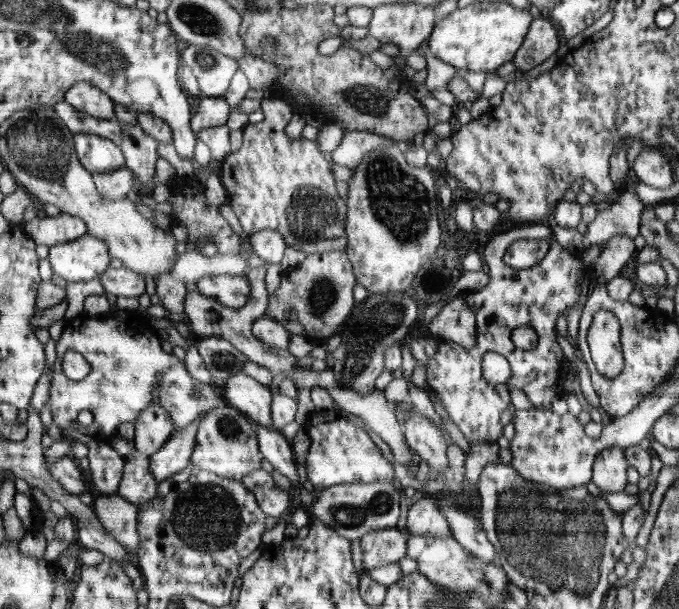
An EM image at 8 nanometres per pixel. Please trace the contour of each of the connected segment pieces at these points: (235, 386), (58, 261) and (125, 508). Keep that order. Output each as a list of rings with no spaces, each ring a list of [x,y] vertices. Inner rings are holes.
[[[242,372],[229,378],[224,384],[223,391],[223,398],[228,406],[239,409],[266,427],[272,426],[273,396],[268,386],[258,383],[253,377]]]
[[[89,234],[77,240],[50,247],[47,257],[56,276],[64,278],[67,282],[80,282],[100,278],[109,268],[109,262],[112,260],[110,252],[106,242]]]
[[[101,494],[90,506],[106,532],[136,557],[141,550],[139,507],[118,494]]]

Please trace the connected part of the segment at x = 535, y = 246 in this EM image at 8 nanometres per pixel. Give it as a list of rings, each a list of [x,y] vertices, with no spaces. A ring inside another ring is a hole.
[[[552,230],[550,239],[520,239],[510,245],[502,261],[511,268],[524,269],[536,266],[542,262],[547,252],[551,250],[550,240],[556,240]]]

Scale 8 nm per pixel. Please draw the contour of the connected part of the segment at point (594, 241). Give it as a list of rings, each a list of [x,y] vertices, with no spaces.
[[[631,176],[627,186],[618,192],[617,200],[607,207],[602,206],[596,218],[588,223],[583,239],[585,249],[606,244],[616,235],[626,235],[633,240],[639,234],[640,215],[646,205],[634,193],[636,184]]]

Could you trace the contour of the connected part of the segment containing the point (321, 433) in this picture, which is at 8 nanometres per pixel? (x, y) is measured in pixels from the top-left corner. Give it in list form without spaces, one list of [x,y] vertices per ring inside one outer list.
[[[332,409],[315,410],[303,425],[311,441],[306,455],[306,473],[317,491],[338,484],[386,482],[394,476],[394,468],[382,456],[378,446],[368,438],[368,434],[338,412]]]

